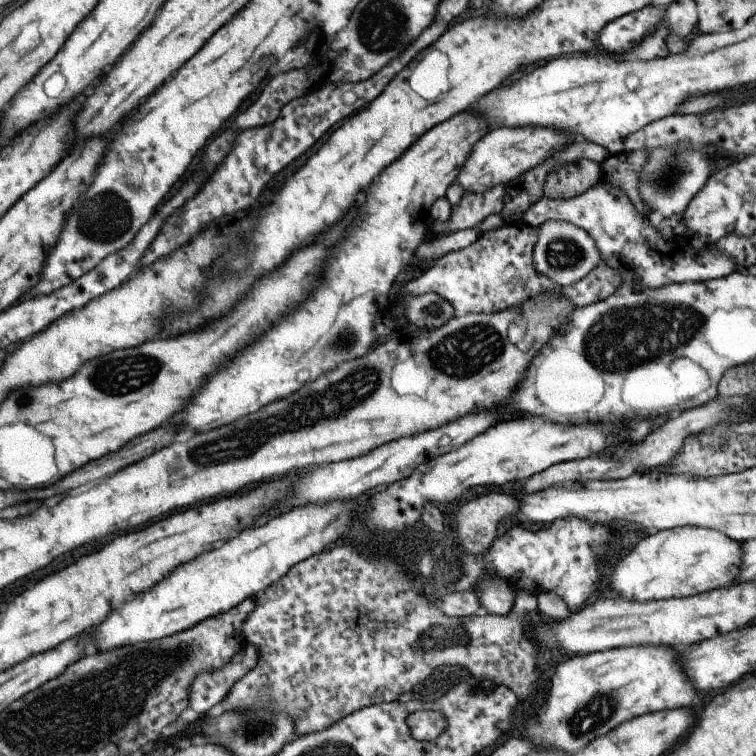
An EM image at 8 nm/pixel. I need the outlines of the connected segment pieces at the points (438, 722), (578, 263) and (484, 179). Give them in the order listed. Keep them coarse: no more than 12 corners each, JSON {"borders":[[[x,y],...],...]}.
{"borders":[[[410,712],[404,722],[417,742],[433,741],[446,725],[441,712]],[[548,220],[537,228],[533,270],[573,285],[599,264],[587,232]],[[547,128],[483,133],[457,174],[481,194],[577,138]]]}

